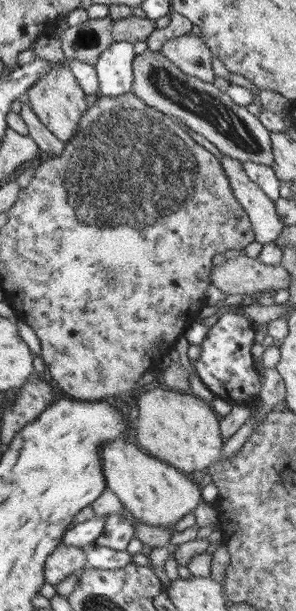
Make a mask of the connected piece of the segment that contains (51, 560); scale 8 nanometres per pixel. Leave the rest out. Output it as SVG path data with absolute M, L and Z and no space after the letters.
M58 542L52 553L46 557L43 576L46 583L55 586L70 574L86 567L85 549Z

